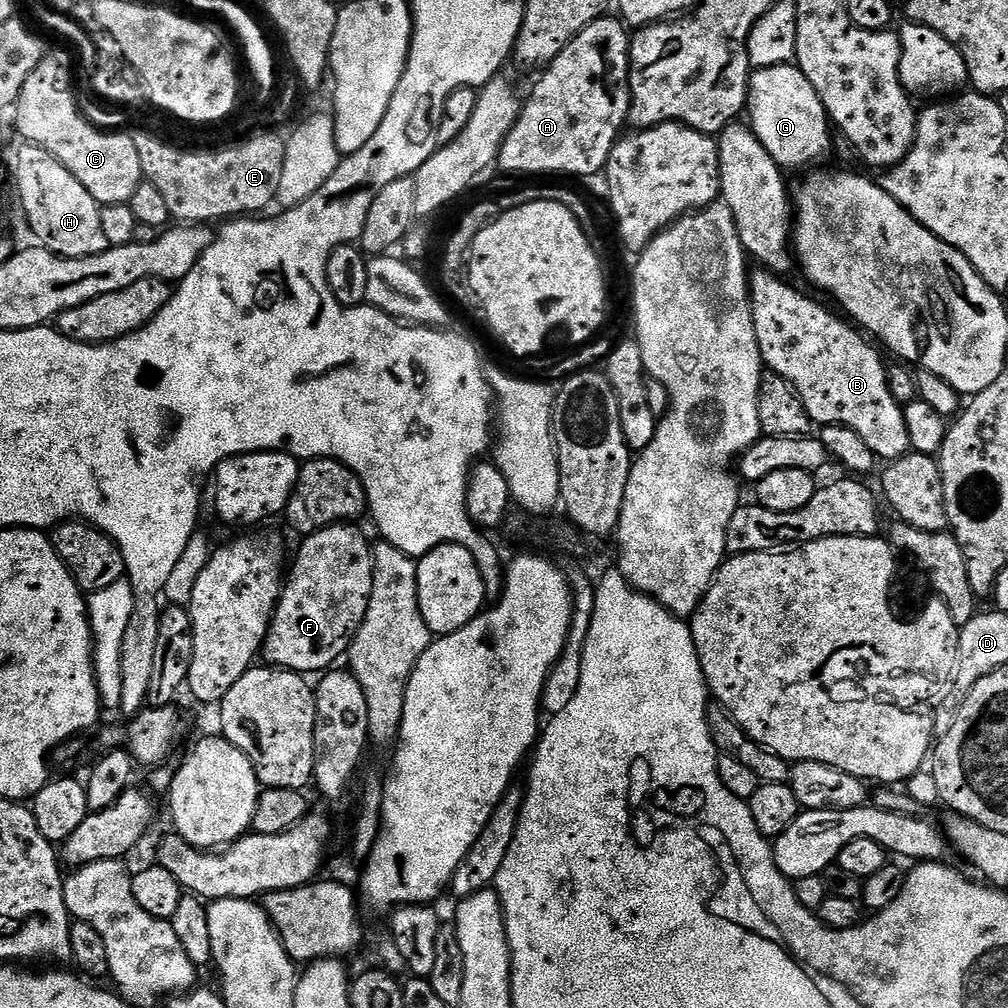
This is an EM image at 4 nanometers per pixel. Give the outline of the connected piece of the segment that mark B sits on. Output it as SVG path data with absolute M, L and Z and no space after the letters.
M767 270L753 271L748 282L754 334L765 369L778 374L790 384L798 398L802 398L802 406L806 406L806 414L810 414L813 425L837 424L854 430L854 434L858 434L858 438L862 438L862 442L866 442L866 446L870 446L870 450L874 450L877 458L884 462L907 456L912 443L906 430L904 410L894 394L890 394L888 368L883 358L876 353L877 345L863 331L852 327L839 315L836 317L827 312L822 305L786 283Z

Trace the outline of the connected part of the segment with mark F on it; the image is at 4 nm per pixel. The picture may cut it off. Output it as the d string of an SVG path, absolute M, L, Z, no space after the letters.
M331 524L312 536L303 537L304 545L296 556L296 569L292 581L283 585L272 622L268 626L268 636L264 639L262 660L265 665L282 668L286 672L323 673L331 669L336 659L343 657L352 645L352 639L366 618L366 610L372 593L372 561L374 548L356 526Z

